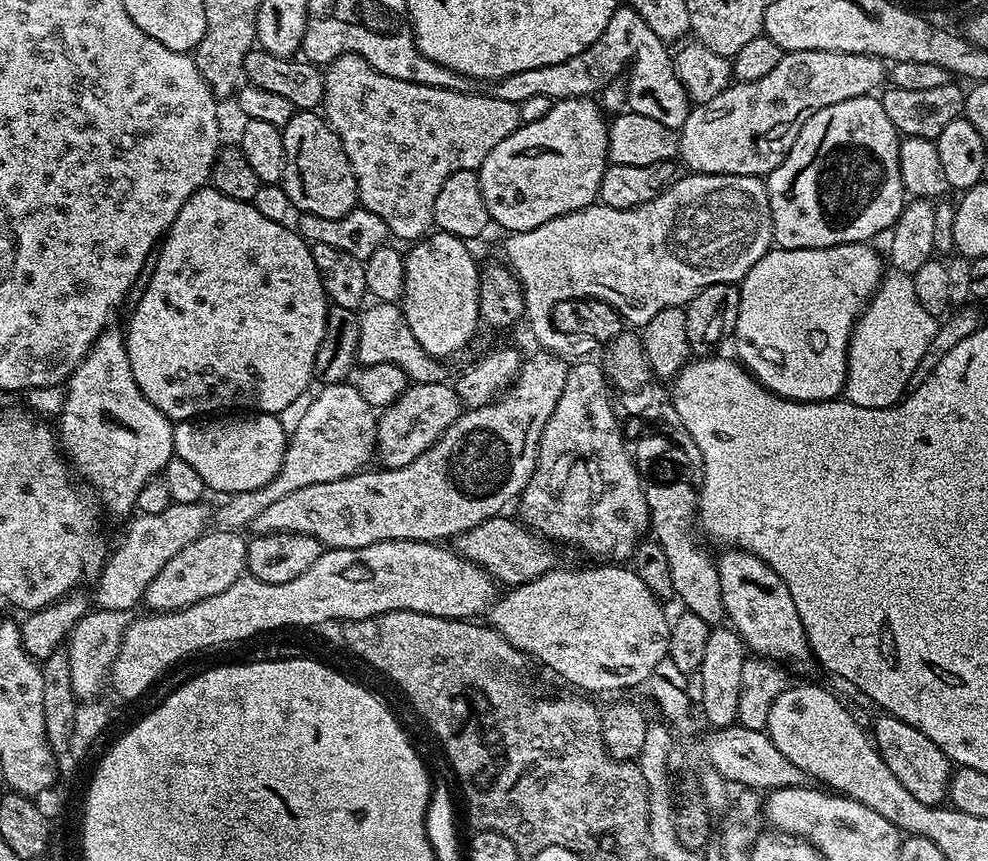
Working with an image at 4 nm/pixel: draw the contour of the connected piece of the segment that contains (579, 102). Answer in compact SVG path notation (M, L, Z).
M572 96L568 100L555 101L552 108L546 110L546 114L542 114L542 118L538 118L538 122L530 122L529 124L521 123L520 127L514 130L514 134L502 138L502 142L498 142L498 146L494 146L494 150L490 150L490 154L486 154L486 162L482 162L482 166L478 169L482 198L488 207L488 215L491 223L493 225L501 224L506 230L505 233L508 234L525 232L526 230L534 230L538 226L542 226L559 216L565 216L571 212L588 208L590 205L597 203L600 195L600 187L602 186L602 178L609 163L608 124L606 123L606 116L600 104L595 99L586 96Z

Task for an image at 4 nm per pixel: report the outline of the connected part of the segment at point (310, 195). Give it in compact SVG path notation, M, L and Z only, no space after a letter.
M298 110L283 128L286 170L282 187L293 209L318 214L318 218L342 218L357 207L354 170L338 134L316 110Z

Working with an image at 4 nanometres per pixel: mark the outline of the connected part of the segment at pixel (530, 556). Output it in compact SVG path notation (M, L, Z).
M507 515L492 516L478 526L466 530L455 537L454 550L463 560L469 560L478 568L483 568L493 581L504 586L515 586L536 580L542 574L557 567L557 549L552 541L544 539L539 532L531 531L515 519L507 520Z

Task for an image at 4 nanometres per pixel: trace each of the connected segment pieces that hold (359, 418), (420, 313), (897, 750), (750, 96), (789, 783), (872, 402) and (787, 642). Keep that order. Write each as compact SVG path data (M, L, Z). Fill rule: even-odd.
M348 382L341 384L325 385L320 394L316 394L310 407L299 423L296 432L290 435L287 450L284 452L282 466L278 474L258 490L237 492L231 495L216 512L213 527L219 532L237 532L255 523L258 514L262 514L271 503L278 502L281 498L286 498L287 494L292 494L300 490L303 486L317 485L318 482L336 481L338 478L352 476L361 471L370 456L373 455L376 445L376 421L377 415L374 409L362 398L355 385Z
M433 231L415 241L404 256L402 311L414 338L434 357L460 352L472 340L480 318L480 274L467 243L449 232Z
M880 714L876 725L870 728L870 736L880 756L890 766L894 778L898 778L898 782L902 782L902 786L918 798L918 802L943 805L949 799L954 765L937 744L926 738L926 734L902 722L897 716Z
M830 50L785 52L781 55L778 66L770 70L770 74L765 74L757 80L733 83L710 102L695 105L689 111L686 122L678 129L679 159L683 167L692 174L767 177L769 172L783 162L790 146L794 146L802 126L806 126L806 122L814 114L818 114L818 110L826 110L826 106L834 106L834 102L846 102L850 98L873 95L877 91L875 88L879 89L885 80L886 64L879 56Z
M733 726L718 728L709 733L702 740L703 755L707 757L707 763L712 764L714 770L718 770L729 785L741 789L775 790L799 788L805 783L806 773L778 750L767 731Z
M895 270L889 273L888 277L885 275L876 285L872 299L852 328L852 340L848 344L848 373L842 396L851 404L867 408L890 408L900 403L909 391L910 374L918 370L918 362L922 362L922 354L926 354L926 346L930 346L938 327L937 317L931 316L922 306L922 302L918 302L911 275Z
M724 550L715 561L718 582L721 583L721 602L727 623L740 635L749 653L781 665L800 664L809 658L808 631L802 626L798 606L786 590L786 582L762 558L749 552Z

